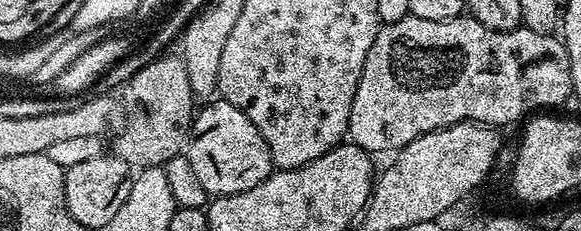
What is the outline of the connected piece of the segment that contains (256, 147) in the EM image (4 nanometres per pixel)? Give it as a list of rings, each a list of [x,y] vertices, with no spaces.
[[[222,98],[204,103],[203,108],[194,113],[191,122],[191,135],[185,145],[185,155],[189,158],[201,186],[212,197],[232,196],[253,190],[266,176],[271,175],[273,165],[269,146],[265,138],[245,118],[237,106]]]

